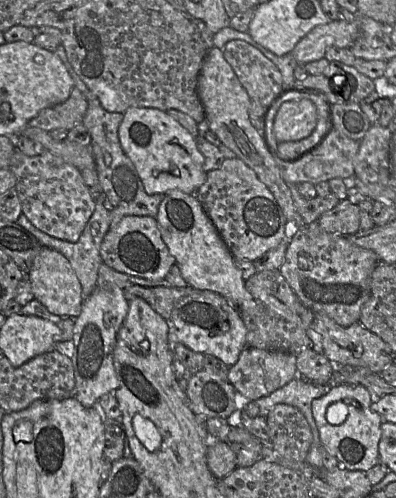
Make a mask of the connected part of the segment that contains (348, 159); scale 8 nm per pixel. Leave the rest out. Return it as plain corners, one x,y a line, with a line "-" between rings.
335,128
327,133
322,142
310,153
295,162
284,161
276,155
284,180
290,185
310,182
313,185
326,182
333,178
350,181
355,176
355,161
359,152
360,142
341,135

